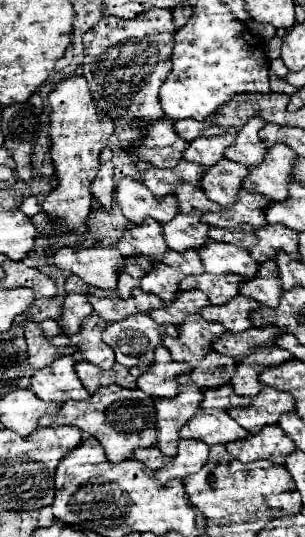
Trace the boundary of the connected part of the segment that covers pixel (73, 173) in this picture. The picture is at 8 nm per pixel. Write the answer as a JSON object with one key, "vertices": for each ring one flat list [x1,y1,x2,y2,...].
{"vertices":[[72,74,56,84,56,88,48,96,50,100,50,140,52,140,52,162,56,168,58,186,44,198,42,210,56,218,61,232,86,232,86,216,92,206,92,192,90,182,98,172,98,154,106,148,108,136,114,132,112,118,98,116,96,102,92,100,90,88,82,74]]}

